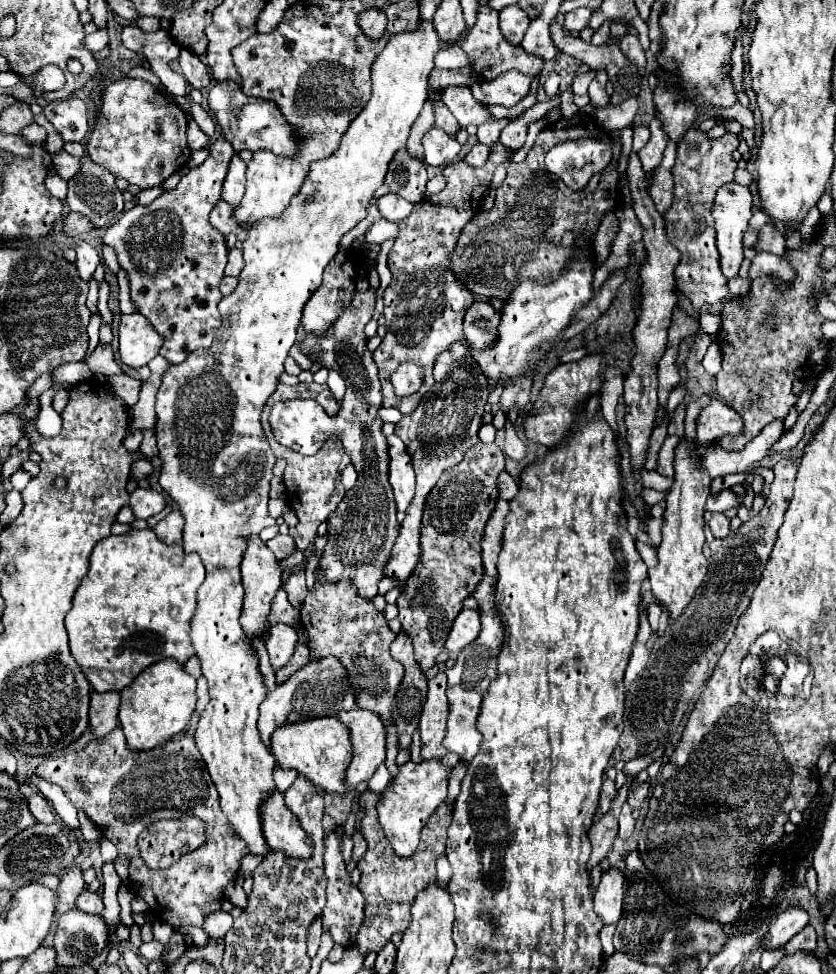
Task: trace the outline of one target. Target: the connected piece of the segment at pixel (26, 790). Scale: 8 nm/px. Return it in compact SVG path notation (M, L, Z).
M20 784L20 792L26 796L28 800L28 806L30 806L30 812L32 816L42 822L42 824L52 824L54 822L54 812L52 812L52 806L50 802L38 794L34 788L30 788L28 784Z

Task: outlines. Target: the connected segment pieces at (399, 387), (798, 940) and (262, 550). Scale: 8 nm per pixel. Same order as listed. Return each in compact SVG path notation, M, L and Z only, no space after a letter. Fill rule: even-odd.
M414 362L400 364L398 372L394 372L392 376L392 384L398 396L408 396L416 392L422 386L422 368L418 368Z
M808 924L804 930L800 930L786 942L784 954L794 954L794 952L816 952L816 932L812 924Z
M248 536L248 548L246 548L244 556L242 556L240 570L242 570L244 592L246 592L246 596L244 596L244 612L242 612L240 624L242 624L244 632L250 638L254 638L254 636L260 636L266 630L266 616L270 612L270 602L272 602L274 594L280 588L280 576L282 576L282 572L280 572L278 558L274 558L274 554L260 540L260 536Z

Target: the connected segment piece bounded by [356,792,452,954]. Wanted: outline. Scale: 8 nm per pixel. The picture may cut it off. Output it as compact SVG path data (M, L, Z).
M364 792L360 796L360 806L364 806L366 810L366 816L360 822L360 832L368 842L368 850L358 860L358 870L362 872L358 888L364 894L364 916L366 916L356 936L362 954L370 950L378 952L392 938L394 932L402 932L410 926L412 920L410 908L416 900L416 894L424 892L430 884L436 882L436 860L446 852L446 838L448 838L446 830L452 820L452 812L448 810L448 806L436 808L436 812L426 822L426 828L422 828L422 840L418 852L414 852L410 860L402 860L386 840L382 826L378 824L376 804L378 804L378 794Z

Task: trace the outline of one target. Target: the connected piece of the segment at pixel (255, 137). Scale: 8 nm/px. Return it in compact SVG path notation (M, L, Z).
M228 80L228 82L216 82L210 88L208 104L210 104L210 112L214 114L216 122L220 124L226 140L230 140L234 144L234 148L252 150L252 152L262 148L262 150L270 150L278 156L294 156L294 152L296 152L294 128L290 128L290 124L286 124L286 120L282 118L282 114L278 112L278 106L274 102L246 96L238 84Z

